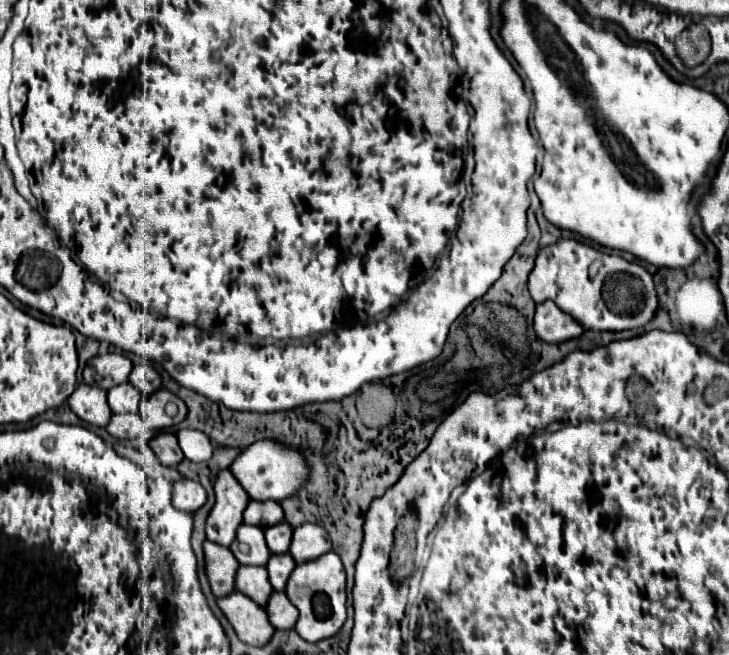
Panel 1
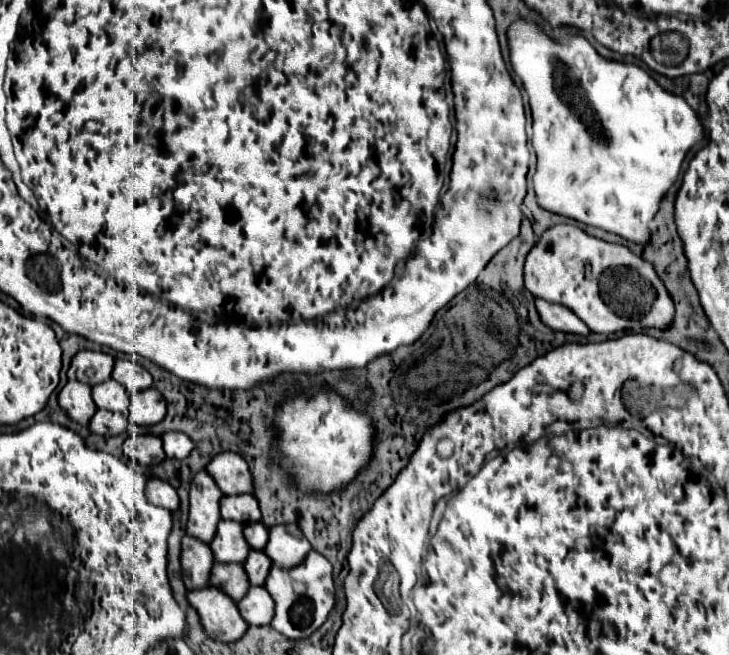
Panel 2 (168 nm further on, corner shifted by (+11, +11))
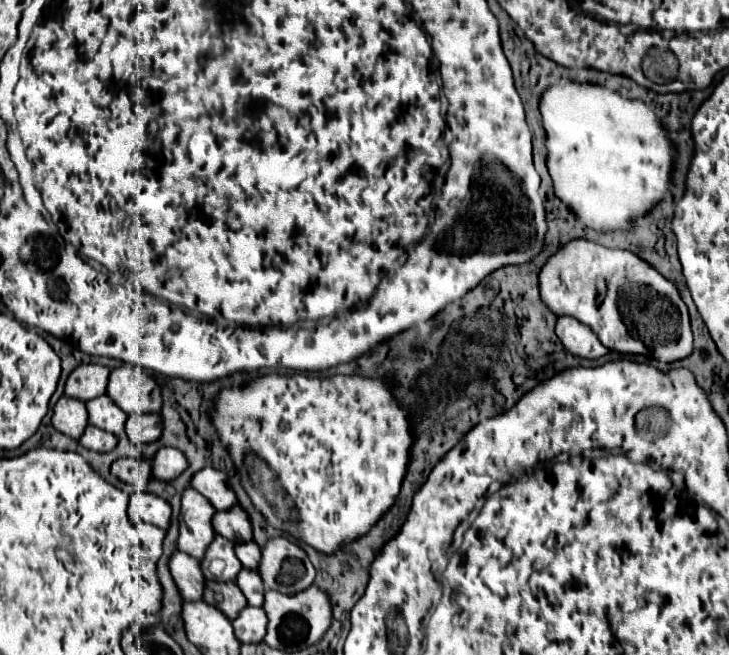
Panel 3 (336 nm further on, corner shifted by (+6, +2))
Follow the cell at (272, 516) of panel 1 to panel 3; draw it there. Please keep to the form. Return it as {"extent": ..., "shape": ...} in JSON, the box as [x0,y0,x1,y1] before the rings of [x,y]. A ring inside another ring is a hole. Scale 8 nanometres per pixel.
{"extent":[213,505,253,543],"shape":[[[235,505],[235,509],[231,507],[227,511],[215,513],[213,529],[217,535],[221,535],[229,541],[235,541],[235,543],[249,543],[253,539],[247,513],[239,505]]]}

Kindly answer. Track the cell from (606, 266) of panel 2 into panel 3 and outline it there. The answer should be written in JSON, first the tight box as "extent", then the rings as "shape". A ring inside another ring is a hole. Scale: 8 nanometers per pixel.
{"extent":[539,239,693,365],"shape":[[[573,239],[545,263],[539,273],[539,285],[541,299],[549,305],[553,313],[557,313],[559,317],[569,315],[589,325],[593,333],[597,333],[599,341],[611,351],[623,355],[643,355],[647,359],[657,361],[659,365],[681,361],[693,351],[689,313],[677,287],[631,251],[607,249],[587,239]]]}

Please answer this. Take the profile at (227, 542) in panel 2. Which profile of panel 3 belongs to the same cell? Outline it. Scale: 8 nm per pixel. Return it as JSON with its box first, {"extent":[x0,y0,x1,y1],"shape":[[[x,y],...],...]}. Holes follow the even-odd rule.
{"extent":[201,537,243,581],"shape":[[[215,537],[207,547],[201,569],[206,580],[235,581],[237,573],[243,569],[241,561],[235,557],[233,543],[221,537]]]}

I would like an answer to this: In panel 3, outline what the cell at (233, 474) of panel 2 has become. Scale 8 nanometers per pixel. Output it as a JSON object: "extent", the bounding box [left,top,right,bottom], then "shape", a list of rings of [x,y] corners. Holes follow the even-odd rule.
{"extent":[191,467,237,511],"shape":[[[203,467],[191,477],[191,487],[201,493],[215,511],[225,511],[237,503],[235,493],[227,485],[227,475],[213,467]]]}

